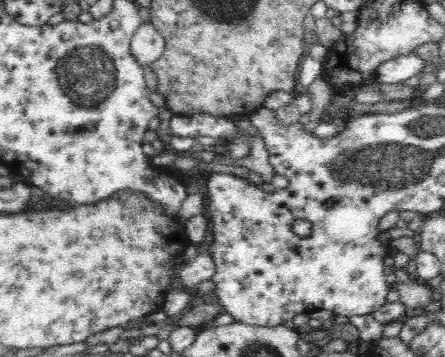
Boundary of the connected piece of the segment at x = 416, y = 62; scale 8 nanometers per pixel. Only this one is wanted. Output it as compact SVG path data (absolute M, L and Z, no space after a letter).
M414 53L400 56L380 64L376 70L375 80L384 84L403 83L412 76L418 76L418 72L422 72L426 63Z

